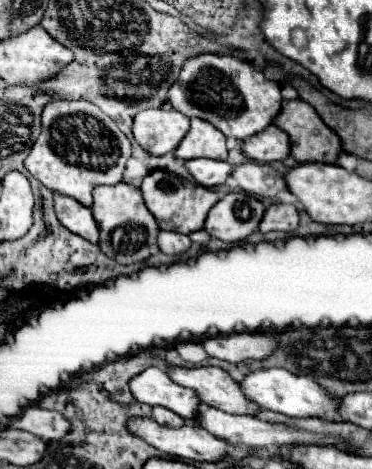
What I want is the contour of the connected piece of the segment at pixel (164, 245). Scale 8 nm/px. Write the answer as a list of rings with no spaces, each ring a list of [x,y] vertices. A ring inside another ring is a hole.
[[[160,232],[158,234],[158,246],[164,254],[182,254],[186,252],[192,242],[186,234],[178,234],[178,232]]]

